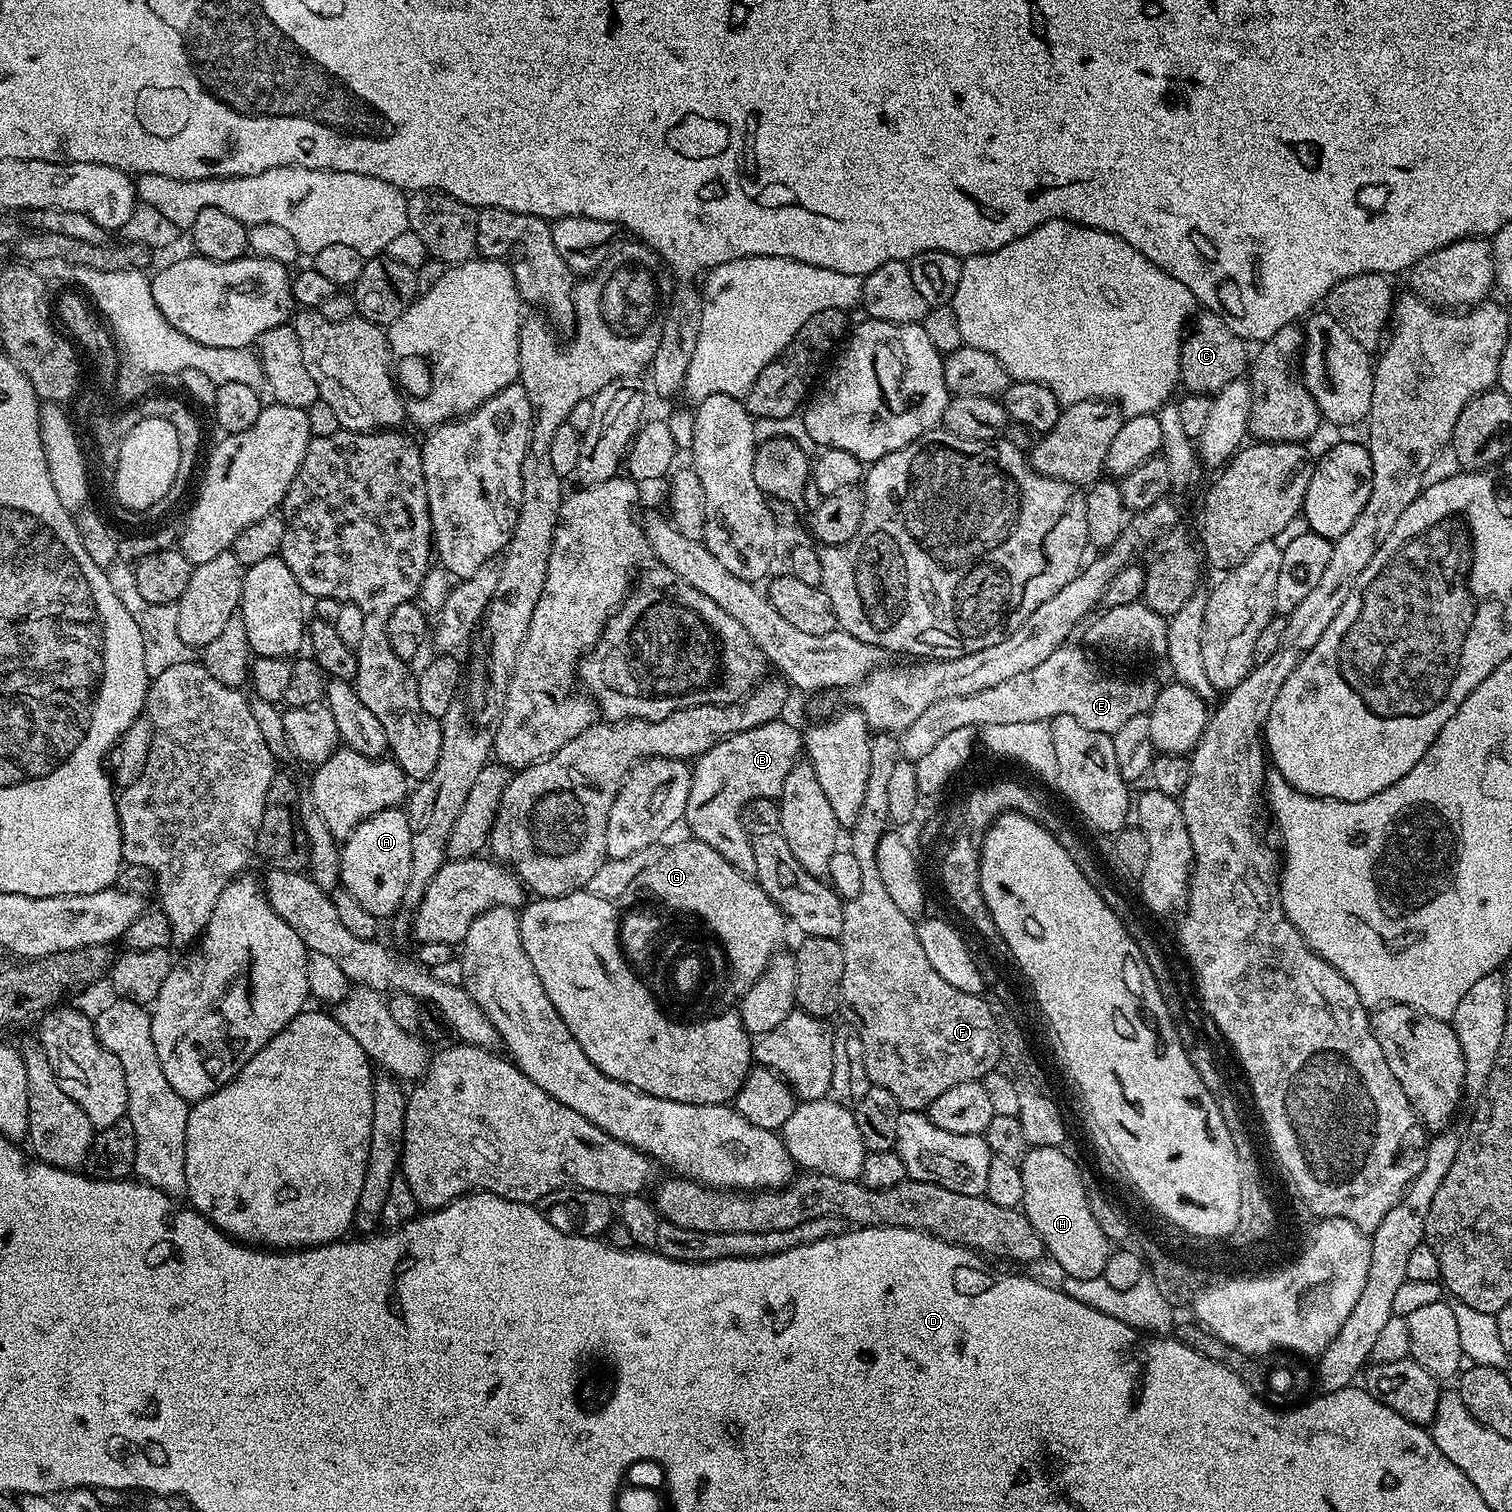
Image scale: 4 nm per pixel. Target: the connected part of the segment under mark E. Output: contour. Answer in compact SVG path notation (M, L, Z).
M1072 642L1065 643L1048 658L1038 662L1032 670L1026 670L1024 674L1017 674L1014 678L1009 678L1007 682L998 682L998 686L990 686L990 690L978 690L978 694L970 694L962 698L942 698L934 702L932 706L926 706L922 714L914 721L914 726L910 726L902 733L900 740L900 751L903 759L915 762L926 754L926 750L950 734L950 730L959 730L961 726L967 728L973 726L987 726L990 724L1005 724L1006 722L1038 722L1039 720L1051 722L1056 716L1069 716L1074 718L1086 730L1098 730L1109 734L1116 732L1122 722L1129 718L1142 716L1147 713L1152 706L1154 688L1151 688L1144 680L1123 680L1120 676L1107 676L1086 653L1083 647L1075 648Z

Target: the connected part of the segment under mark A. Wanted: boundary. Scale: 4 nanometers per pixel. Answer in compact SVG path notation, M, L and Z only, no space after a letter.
M387 808L366 818L343 841L340 848L340 884L343 891L354 894L355 900L377 918L395 917L401 911L400 903L406 894L406 882L410 882L410 822L407 811Z

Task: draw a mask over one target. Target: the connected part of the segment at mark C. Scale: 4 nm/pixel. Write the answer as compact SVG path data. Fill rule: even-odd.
M1207 310L1201 313L1191 321L1193 332L1189 331L1180 341L1179 383L1185 384L1188 387L1185 389L1192 394L1215 394L1222 386L1241 379L1249 371L1250 348L1242 337L1229 330L1223 316Z

